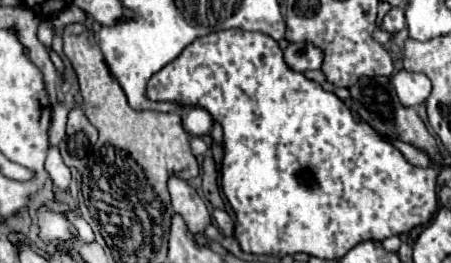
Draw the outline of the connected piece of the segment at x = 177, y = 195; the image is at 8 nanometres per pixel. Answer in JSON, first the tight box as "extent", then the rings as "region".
{"extent":[169,177,211,233],"region":[[[171,177],[169,179],[169,193],[173,201],[175,213],[179,213],[191,233],[205,231],[205,227],[211,223],[211,215],[207,211],[207,205],[201,201],[197,191],[189,187],[183,179]]]}

